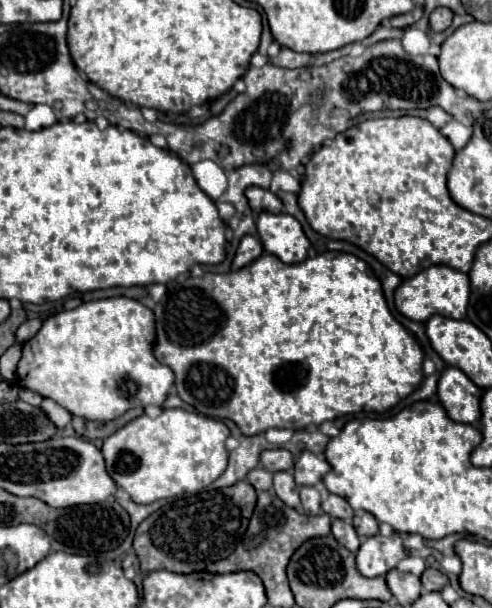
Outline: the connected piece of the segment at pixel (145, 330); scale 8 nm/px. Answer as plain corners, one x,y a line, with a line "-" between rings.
125,296
93,300
47,318
39,334
23,344
19,384
97,422
115,420
137,406
161,406
175,374
153,356
155,342
151,308

